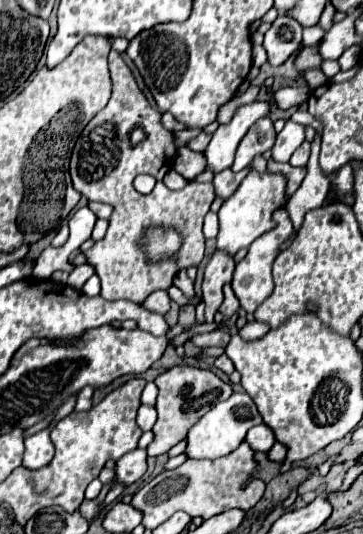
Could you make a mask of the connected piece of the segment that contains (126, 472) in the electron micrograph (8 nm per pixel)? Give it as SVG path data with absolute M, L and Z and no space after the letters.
M134 449L132 453L126 453L116 461L116 477L118 481L130 485L138 481L146 473L146 451L144 449Z

